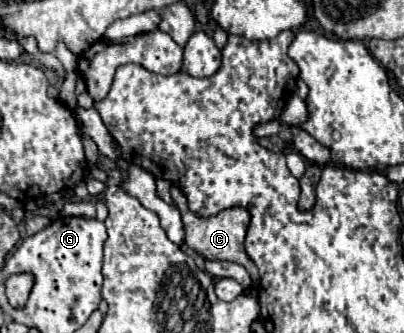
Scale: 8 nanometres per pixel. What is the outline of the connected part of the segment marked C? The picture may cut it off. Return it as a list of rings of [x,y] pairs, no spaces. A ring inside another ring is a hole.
[[[170,186],[170,196],[176,204],[176,208],[182,214],[182,222],[184,222],[184,244],[194,250],[196,254],[200,254],[206,260],[228,260],[228,262],[236,262],[242,264],[252,278],[252,286],[256,288],[259,285],[258,268],[254,266],[254,262],[248,258],[246,250],[244,250],[244,236],[246,236],[246,228],[250,224],[250,214],[246,208],[230,208],[230,210],[222,210],[218,212],[214,218],[198,218],[194,212],[188,210],[186,206],[186,196],[182,194],[182,190],[178,190],[178,186]]]

